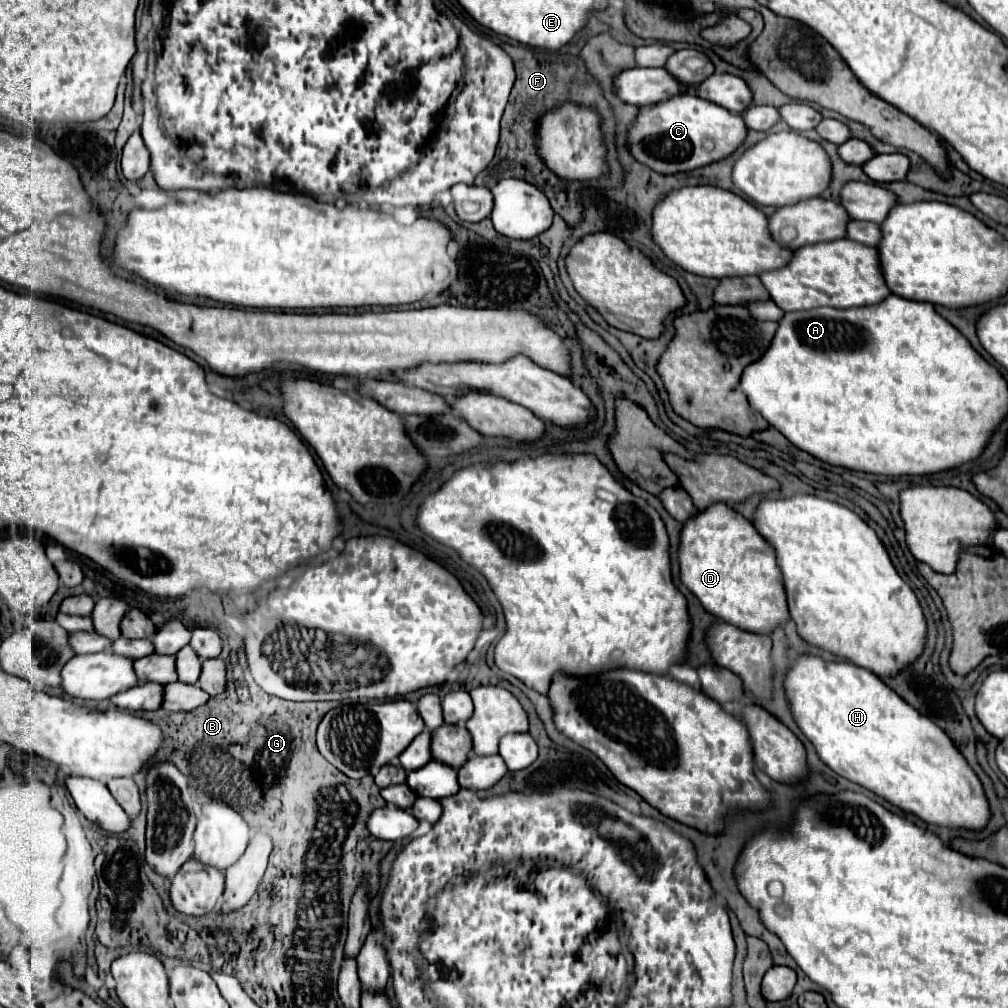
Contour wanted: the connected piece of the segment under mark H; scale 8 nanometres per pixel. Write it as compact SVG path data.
M794 656L786 676L786 692L796 724L816 746L820 760L838 776L874 792L902 812L918 816L926 824L966 828L974 832L986 828L992 812L976 772L968 766L966 758L956 750L950 738L928 716L906 704L876 674L844 662L836 664L824 662L816 656Z

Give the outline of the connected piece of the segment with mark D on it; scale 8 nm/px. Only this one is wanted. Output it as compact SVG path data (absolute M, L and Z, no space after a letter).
M714 504L684 524L678 560L682 582L698 596L702 606L720 620L758 634L772 634L778 626L790 620L784 582L780 582L780 568L776 566L776 552L768 546L768 542L764 542L764 538L760 538L760 532L756 532L750 520L734 512L730 506Z

